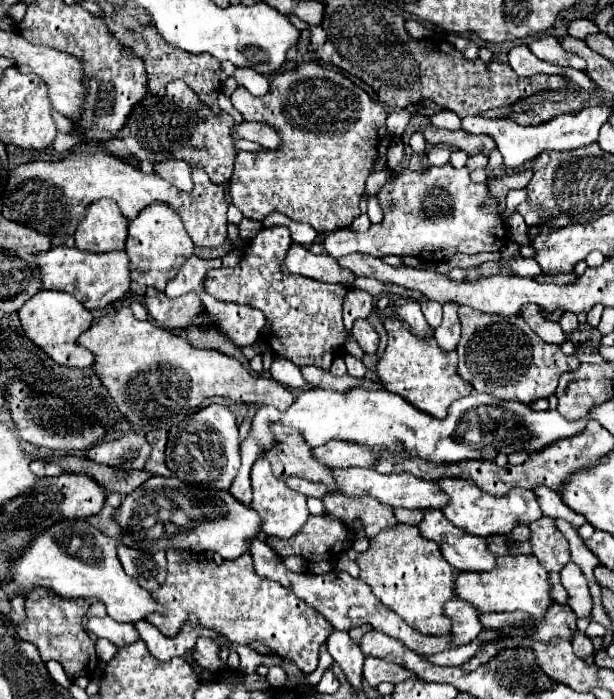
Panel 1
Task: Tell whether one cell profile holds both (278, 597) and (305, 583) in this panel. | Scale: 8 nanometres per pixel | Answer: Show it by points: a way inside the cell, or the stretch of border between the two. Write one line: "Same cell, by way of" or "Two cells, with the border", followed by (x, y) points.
Two cells, with the border (250, 551), (254, 570), (258, 573), (258, 576), (278, 582), (284, 588), (290, 589), (300, 600), (318, 610), (330, 622), (333, 629)

